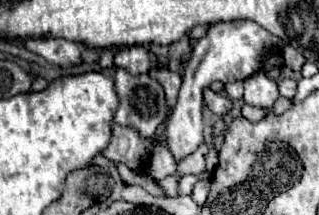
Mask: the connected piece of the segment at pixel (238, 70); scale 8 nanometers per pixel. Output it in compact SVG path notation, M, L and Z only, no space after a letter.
M229 21L229 23L215 23L209 27L207 37L195 43L193 55L183 73L183 85L179 89L177 105L169 117L167 125L167 147L177 161L193 153L203 143L203 125L201 125L201 103L203 103L203 89L209 87L213 81L237 81L247 79L255 71L261 69L263 51L265 47L283 49L285 41L271 35L269 31L261 29L253 21Z

